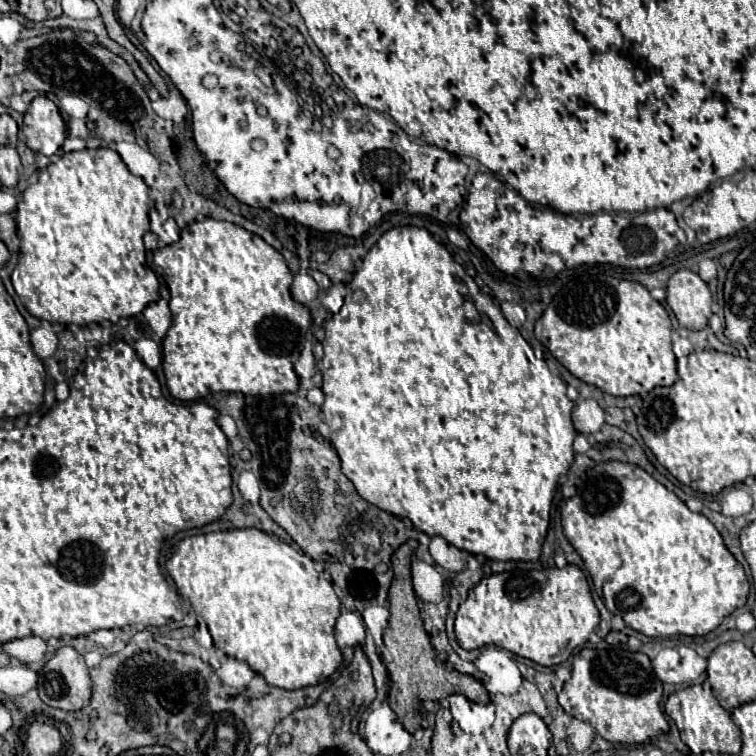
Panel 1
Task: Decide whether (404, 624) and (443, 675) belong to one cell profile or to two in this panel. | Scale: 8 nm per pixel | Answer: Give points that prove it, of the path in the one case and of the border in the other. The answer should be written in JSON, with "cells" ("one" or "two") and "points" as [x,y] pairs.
{"cells":"one","points":[[440,676]]}

